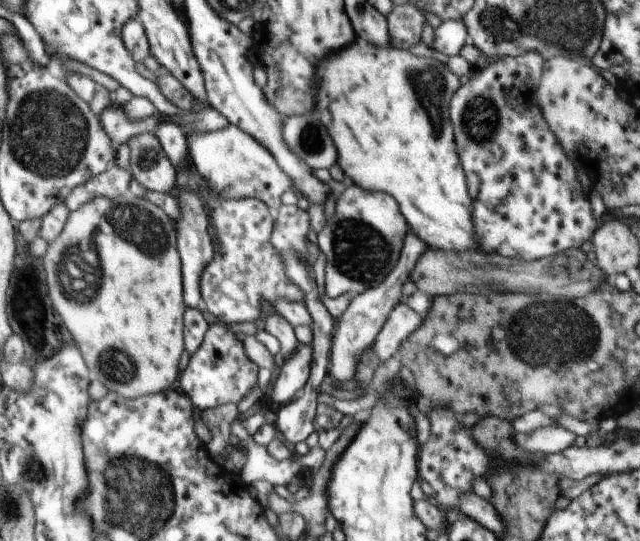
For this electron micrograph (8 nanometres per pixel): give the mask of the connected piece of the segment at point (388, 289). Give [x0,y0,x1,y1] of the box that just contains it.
[327,231,426,386]

